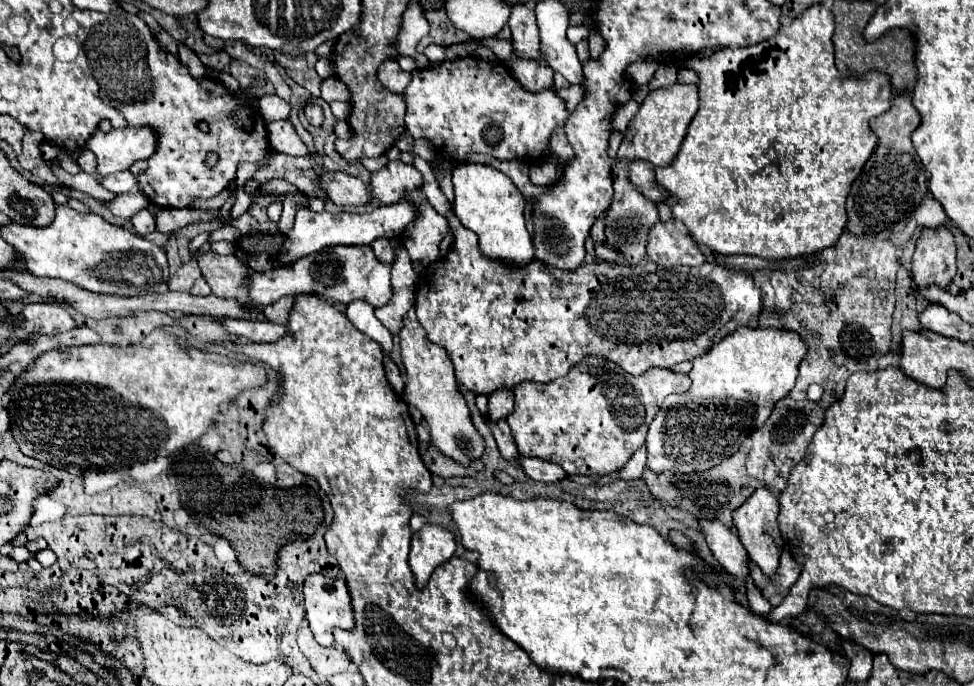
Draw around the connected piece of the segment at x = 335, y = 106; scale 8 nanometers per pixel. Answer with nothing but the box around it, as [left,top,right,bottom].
[330,101,351,120]

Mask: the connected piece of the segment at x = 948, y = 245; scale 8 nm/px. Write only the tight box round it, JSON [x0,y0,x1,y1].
[912,226,956,288]

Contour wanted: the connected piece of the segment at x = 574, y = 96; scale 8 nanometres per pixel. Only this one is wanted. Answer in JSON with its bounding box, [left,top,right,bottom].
[556,86,586,110]

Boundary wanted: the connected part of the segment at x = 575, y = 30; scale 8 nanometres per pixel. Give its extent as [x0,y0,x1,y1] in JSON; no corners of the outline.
[566,25,590,46]

